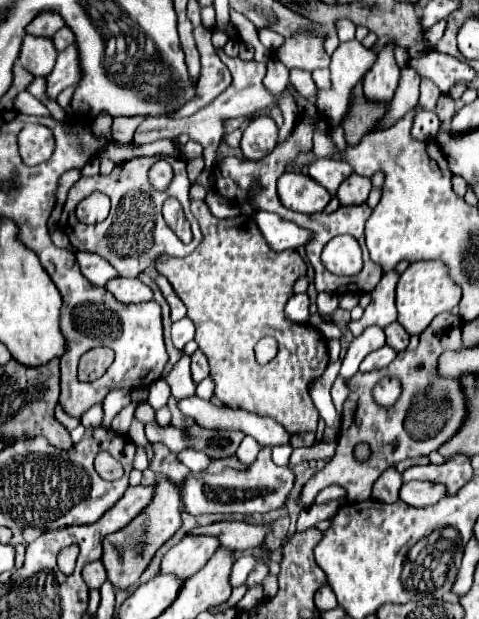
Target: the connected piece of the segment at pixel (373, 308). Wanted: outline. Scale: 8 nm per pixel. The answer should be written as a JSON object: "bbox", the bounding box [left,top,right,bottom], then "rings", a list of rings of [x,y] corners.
{"bbox":[350,269,400,335],"rings":[[[394,269],[382,275],[380,283],[370,293],[372,299],[370,299],[368,307],[364,309],[362,319],[350,323],[352,335],[360,335],[370,325],[388,327],[392,321],[396,321],[398,313],[396,313],[394,299],[396,299],[396,283],[398,283],[398,279],[400,279],[400,275]]]}

